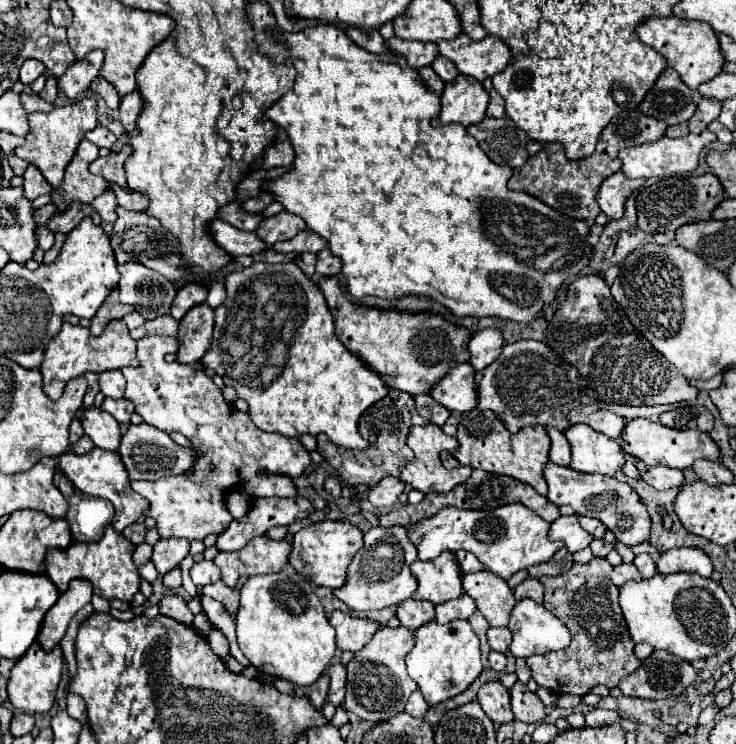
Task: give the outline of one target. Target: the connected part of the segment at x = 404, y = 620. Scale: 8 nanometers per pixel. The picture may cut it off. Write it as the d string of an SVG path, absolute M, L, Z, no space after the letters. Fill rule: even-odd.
M406 599L396 607L396 617L406 629L418 629L434 619L434 603Z

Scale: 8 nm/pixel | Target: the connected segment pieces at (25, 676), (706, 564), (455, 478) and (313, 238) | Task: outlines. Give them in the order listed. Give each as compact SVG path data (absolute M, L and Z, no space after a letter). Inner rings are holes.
M36 641L30 645L24 657L16 661L16 665L10 671L8 679L8 699L14 709L24 713L46 713L56 697L56 689L62 681L62 669L64 669L64 655L62 649L56 645L52 651L44 651Z
M680 547L680 549L670 549L662 553L656 561L656 567L658 567L658 573L664 573L664 575L690 571L690 573L698 573L700 577L710 577L714 571L714 565L708 559L708 555L692 547Z
M426 425L426 427L414 427L414 429L410 429L410 433L408 433L408 445L410 445L410 449L414 451L414 461L412 463L408 463L408 465L404 465L402 467L402 473L400 473L400 479L402 481L406 481L406 483L410 483L414 489L418 489L418 491L422 491L422 493L446 493L448 489L454 489L456 485L460 485L460 483L464 483L468 477L470 477L470 473L472 473L472 469L470 467L458 467L458 469L446 469L444 465L442 465L442 461L440 461L440 453L442 451L446 451L446 449L452 449L452 447L458 447L458 441L454 439L454 437L450 437L450 435L446 435L438 425Z
M304 229L302 233L298 233L288 241L278 241L272 245L272 249L278 253L304 253L304 251L318 253L324 247L326 247L326 241L308 229Z

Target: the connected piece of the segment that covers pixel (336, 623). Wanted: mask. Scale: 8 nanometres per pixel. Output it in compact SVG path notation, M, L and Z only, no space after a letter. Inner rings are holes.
M344 611L330 613L330 625L336 629L336 645L342 651L360 651L372 635L380 629L380 623L366 617L354 617Z

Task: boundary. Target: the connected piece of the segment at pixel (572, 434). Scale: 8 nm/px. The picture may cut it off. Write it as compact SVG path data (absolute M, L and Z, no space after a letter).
M582 423L566 429L564 435L572 447L570 467L574 467L576 471L602 473L602 475L614 477L616 471L622 469L624 453L622 453L622 447L614 439Z

